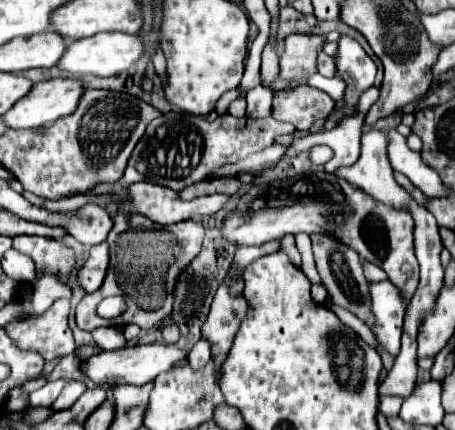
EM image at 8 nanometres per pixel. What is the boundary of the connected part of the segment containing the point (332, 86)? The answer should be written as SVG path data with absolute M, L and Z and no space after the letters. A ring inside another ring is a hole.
M316 73L316 75L308 81L308 85L316 87L316 89L320 89L320 91L324 91L324 93L328 93L334 101L340 101L340 99L344 97L344 87L346 87L342 79L338 79L338 77L326 79L326 77L322 77L320 73Z

